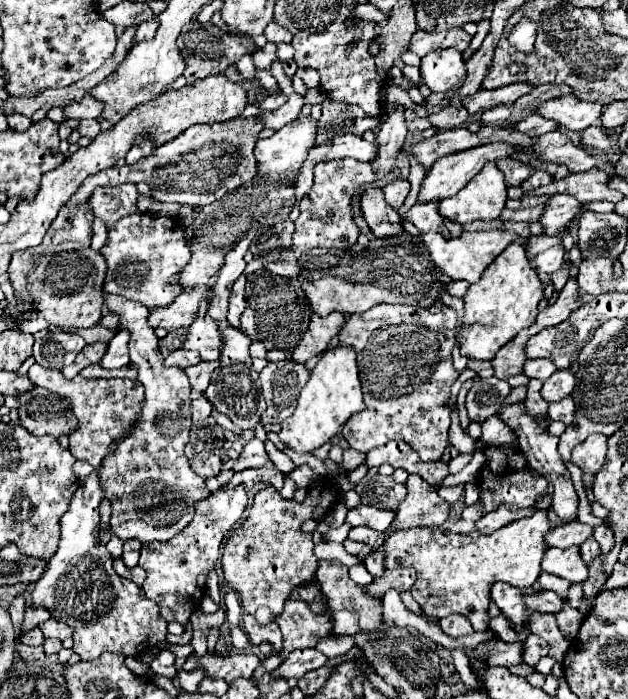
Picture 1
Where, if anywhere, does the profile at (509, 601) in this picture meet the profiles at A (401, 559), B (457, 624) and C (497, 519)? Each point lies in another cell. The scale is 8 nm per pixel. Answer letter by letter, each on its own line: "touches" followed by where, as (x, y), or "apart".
A: touches (508, 584)
B: apart
C: apart

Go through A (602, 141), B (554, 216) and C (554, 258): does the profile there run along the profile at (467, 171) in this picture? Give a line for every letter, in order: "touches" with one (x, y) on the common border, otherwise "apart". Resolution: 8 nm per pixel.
A: apart
B: apart
C: apart

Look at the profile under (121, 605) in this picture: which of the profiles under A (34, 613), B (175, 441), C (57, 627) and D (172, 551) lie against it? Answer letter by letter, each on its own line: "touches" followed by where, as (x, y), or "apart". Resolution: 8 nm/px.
A: touches (43, 607)
B: touches (101, 483)
C: touches (64, 623)
D: touches (155, 602)

